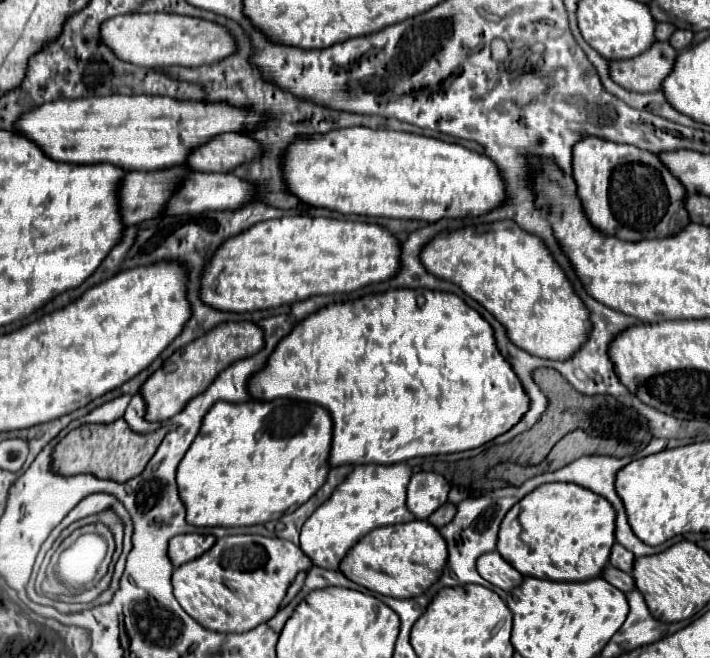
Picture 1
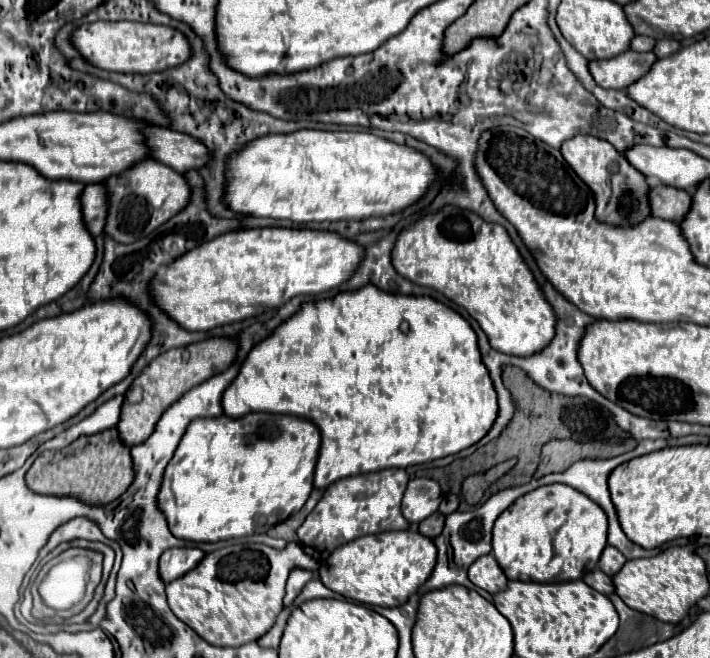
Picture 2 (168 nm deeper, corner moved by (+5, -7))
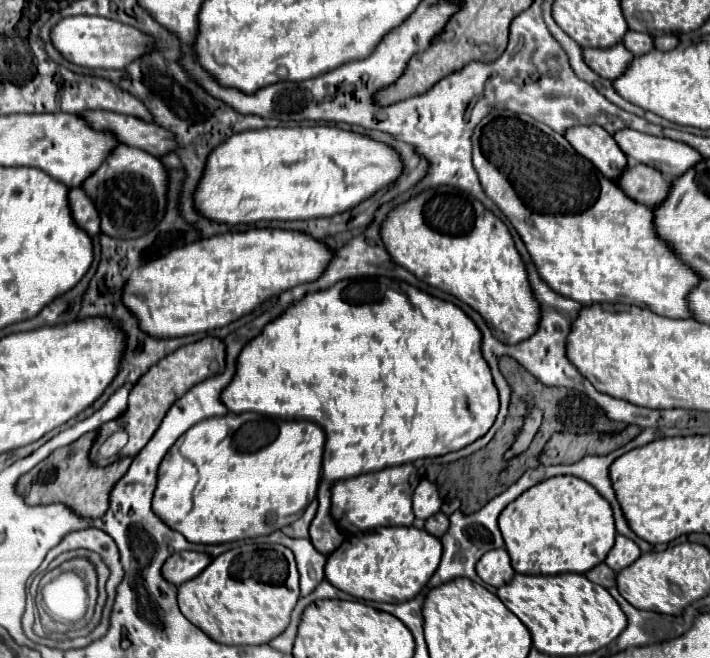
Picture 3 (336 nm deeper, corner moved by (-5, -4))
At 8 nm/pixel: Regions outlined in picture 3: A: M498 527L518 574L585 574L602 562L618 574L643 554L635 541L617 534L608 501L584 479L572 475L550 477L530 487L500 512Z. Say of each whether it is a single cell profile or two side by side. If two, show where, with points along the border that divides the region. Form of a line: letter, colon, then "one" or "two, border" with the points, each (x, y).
A: two, border (616, 533), (611, 547), (605, 561)

